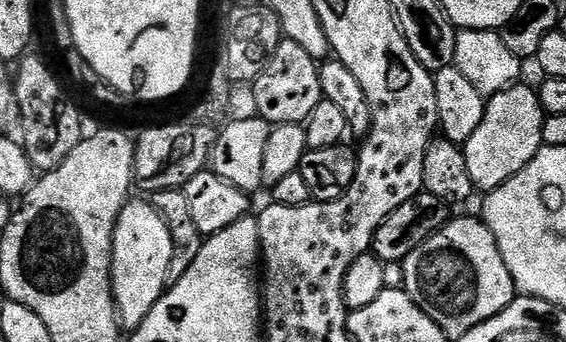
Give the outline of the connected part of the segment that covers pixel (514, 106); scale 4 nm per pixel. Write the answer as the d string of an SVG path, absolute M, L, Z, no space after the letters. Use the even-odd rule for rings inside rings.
M506 85L498 94L488 95L479 126L463 144L467 172L478 191L498 190L517 175L542 149L541 128L547 117L530 86Z

